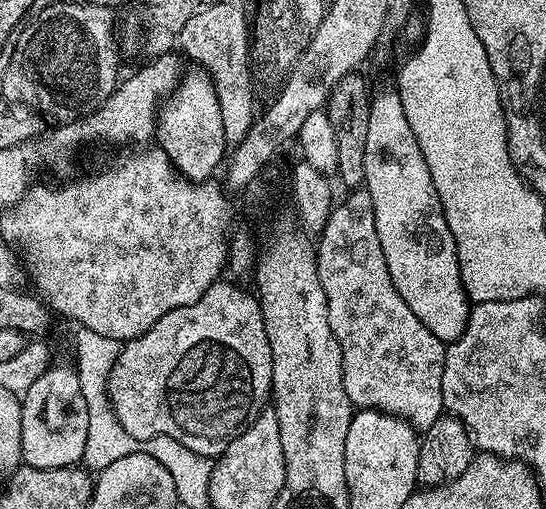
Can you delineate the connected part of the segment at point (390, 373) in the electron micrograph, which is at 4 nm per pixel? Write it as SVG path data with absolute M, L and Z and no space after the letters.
M364 189L350 190L345 200L338 202L333 207L326 227L321 231L315 243L317 252L317 268L319 269L319 281L323 285L323 293L327 293L327 317L331 321L331 333L339 341L339 349L343 357L343 389L347 389L347 397L354 408L368 409L371 411L385 411L389 415L396 415L401 419L408 419L418 432L423 433L431 425L435 425L437 419L442 418L445 406L443 405L443 365L445 364L446 344L442 343L411 309L407 309L407 301L399 297L395 289L395 281L391 281L391 273L387 273L387 257L383 257L383 249L379 245L379 233L375 233L375 209L371 205L369 192Z

